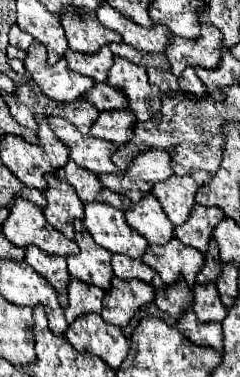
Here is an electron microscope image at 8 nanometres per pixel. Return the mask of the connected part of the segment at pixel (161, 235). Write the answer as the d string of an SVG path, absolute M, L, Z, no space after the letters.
M152 194L134 204L134 208L126 212L126 220L150 244L166 244L174 238L174 224L168 220L160 202Z

